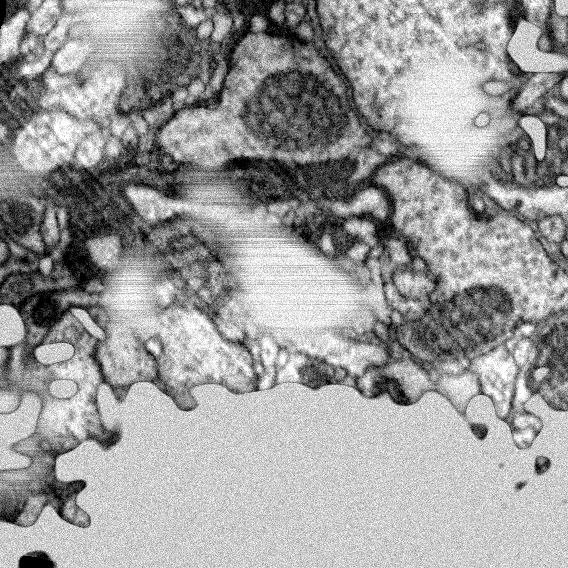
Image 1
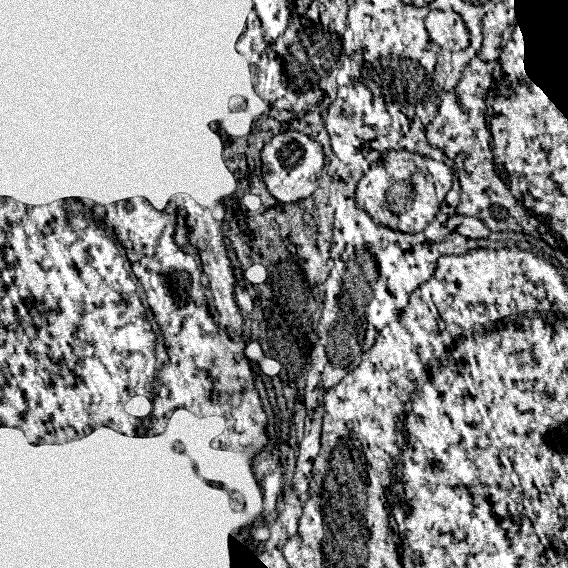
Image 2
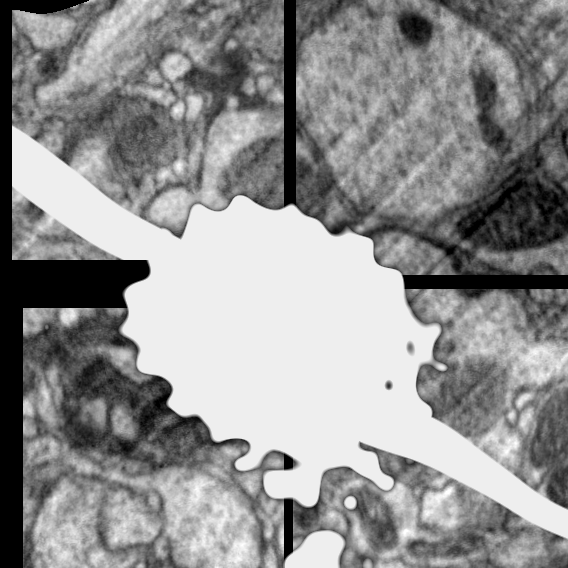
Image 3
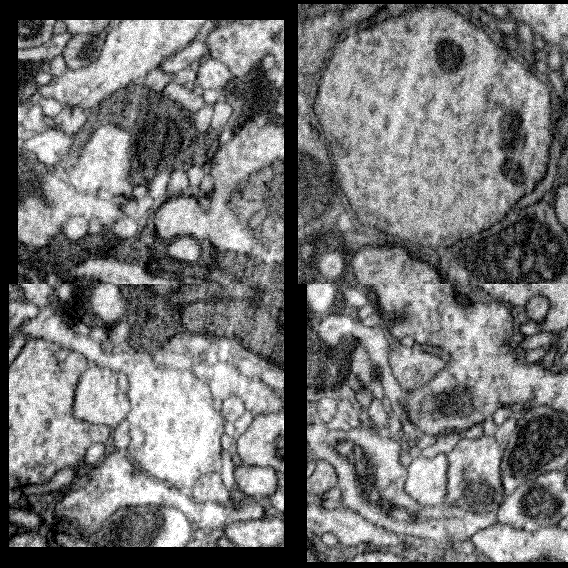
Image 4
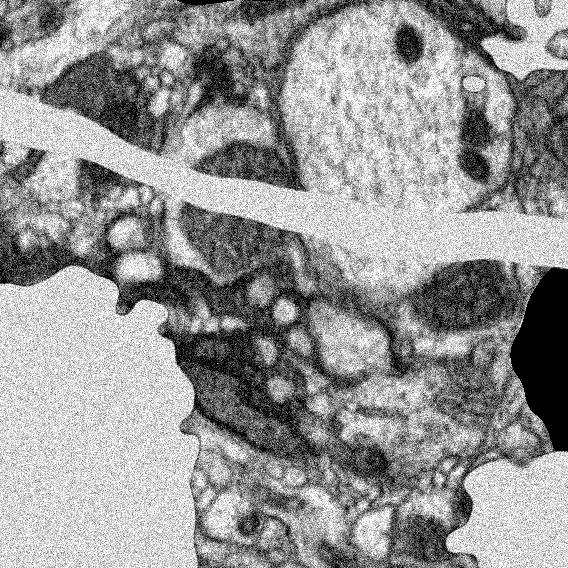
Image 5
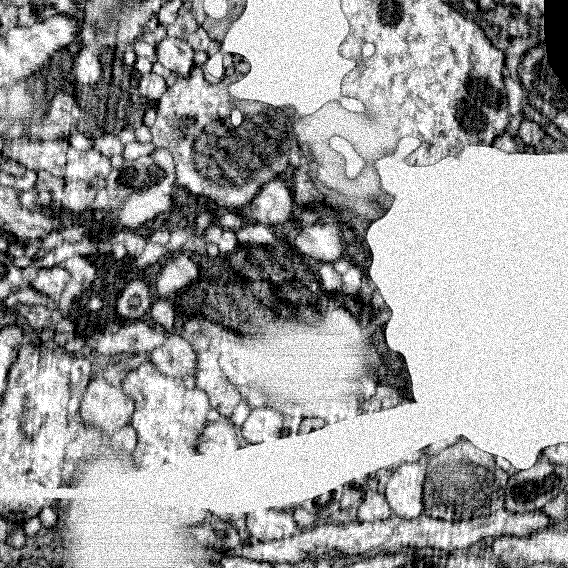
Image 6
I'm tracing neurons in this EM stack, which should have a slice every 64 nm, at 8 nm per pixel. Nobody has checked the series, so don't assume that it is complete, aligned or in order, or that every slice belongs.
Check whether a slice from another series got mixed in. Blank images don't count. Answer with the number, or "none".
2

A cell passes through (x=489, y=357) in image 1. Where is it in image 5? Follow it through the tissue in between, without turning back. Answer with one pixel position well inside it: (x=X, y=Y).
(x=425, y=533)

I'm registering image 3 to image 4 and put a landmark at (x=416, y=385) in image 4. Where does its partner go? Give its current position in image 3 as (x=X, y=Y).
(x=434, y=381)

